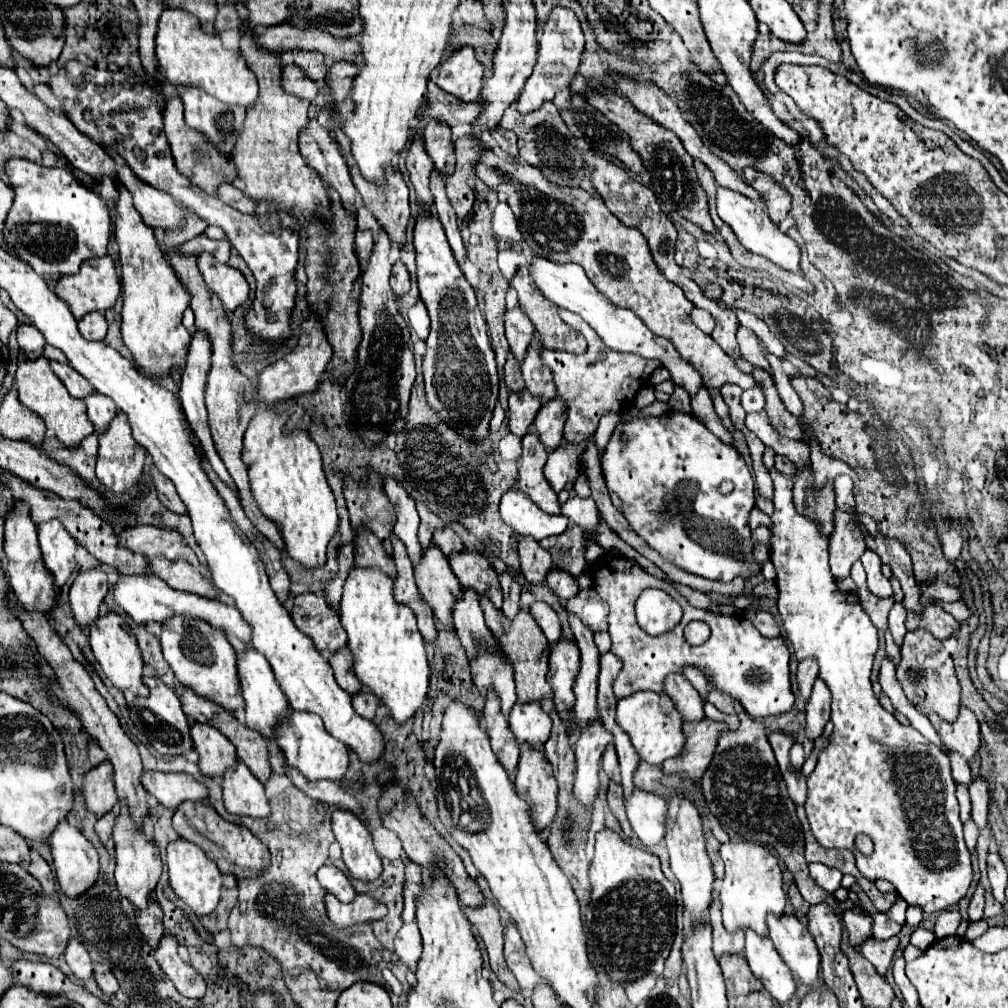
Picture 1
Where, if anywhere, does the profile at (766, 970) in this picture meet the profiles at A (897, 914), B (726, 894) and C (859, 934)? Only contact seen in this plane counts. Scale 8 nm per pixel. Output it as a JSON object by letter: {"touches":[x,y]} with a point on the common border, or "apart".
{"A":"apart","B":{"touches":[755,931]},"C":"apart"}

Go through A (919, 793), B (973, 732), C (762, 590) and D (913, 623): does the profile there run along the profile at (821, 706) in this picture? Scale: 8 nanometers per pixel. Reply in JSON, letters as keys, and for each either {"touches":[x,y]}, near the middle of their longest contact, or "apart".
{"A":{"touches":[830,694]},"B":"apart","C":"apart","D":"apart"}

